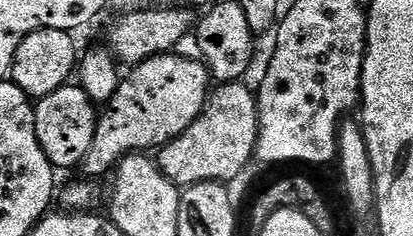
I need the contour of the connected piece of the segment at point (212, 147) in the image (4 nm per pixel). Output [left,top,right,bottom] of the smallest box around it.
[158,81,259,189]

